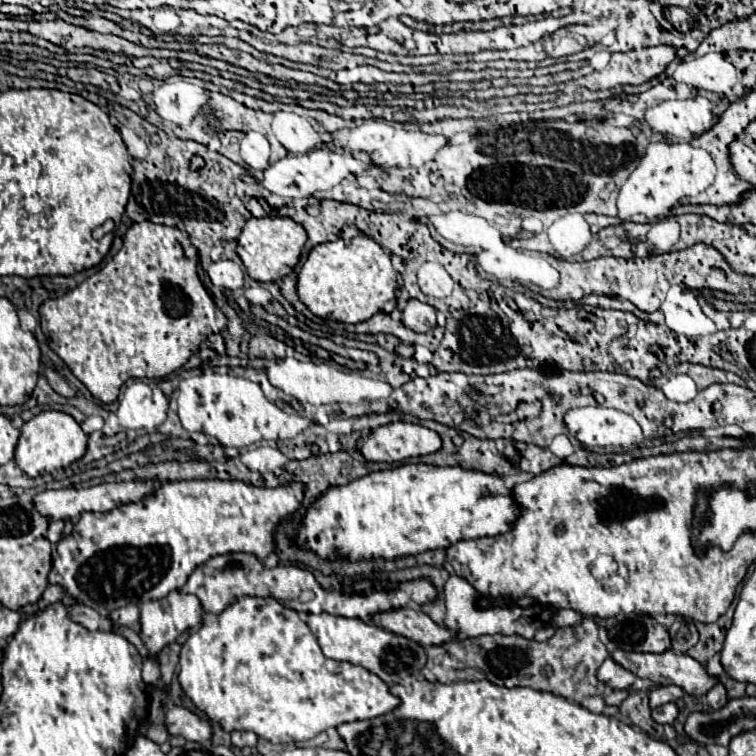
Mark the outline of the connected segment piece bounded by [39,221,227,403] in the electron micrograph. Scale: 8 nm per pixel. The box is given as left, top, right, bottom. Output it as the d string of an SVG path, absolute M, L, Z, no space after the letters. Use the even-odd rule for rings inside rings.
M141 221L141 223L133 223L129 229L127 229L127 235L125 235L125 239L123 239L123 247L121 247L121 251L103 267L103 269L99 269L95 275L91 275L91 277L87 277L79 287L75 287L73 291L69 291L69 293L65 293L63 297L59 297L59 299L49 299L49 301L45 301L41 307L39 307L39 313L41 313L41 329L43 329L43 333L45 333L45 337L49 339L49 347L65 361L65 365L73 371L73 375L91 391L91 395L95 397L95 399L99 399L99 401L103 401L103 403L113 403L115 399L117 399L117 395L119 395L119 389L121 389L121 385L127 381L127 379L131 379L131 377L149 377L149 379L161 379L161 377L167 377L169 373L173 373L173 371L177 371L179 367L183 367L187 361L189 361L189 357L193 355L193 353L197 353L197 349L199 349L199 345L207 339L207 335L209 333L218 333L219 329L225 328L227 325L227 318L222 313L222 311L213 303L212 297L209 297L209 293L205 291L205 287L203 287L203 283L201 283L201 279L199 279L199 275L197 275L197 265L199 265L199 255L197 255L197 249L191 245L191 241L189 241L189 237L187 237L187 233L181 233L177 227L165 227L165 225L155 225L155 223L151 223L151 221ZM171 281L171 291L177 291L179 295L181 295L181 307L177 307L177 313L181 313L181 315L175 315L175 317L171 317L167 311L165 311L165 285Z

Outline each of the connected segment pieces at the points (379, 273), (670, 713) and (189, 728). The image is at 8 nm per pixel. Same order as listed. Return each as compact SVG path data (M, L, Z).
M365 235L353 237L347 245L343 239L337 239L333 243L321 243L313 247L297 278L297 294L305 307L321 319L335 319L341 323L361 323L371 319L387 301L395 298L396 288L397 273L391 265L391 257L371 237Z
M667 703L667 705L661 705L661 707L653 709L653 711L651 711L651 717L653 717L655 723L665 725L665 723L673 723L675 717L677 717L677 713L679 713L679 711L677 711L677 705L675 705L675 703Z
M169 707L165 711L165 729L171 737L183 737L187 741L207 741L213 733L211 723L185 707Z

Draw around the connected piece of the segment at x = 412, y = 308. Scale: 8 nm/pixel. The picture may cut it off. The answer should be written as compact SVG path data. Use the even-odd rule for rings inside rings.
M411 299L403 309L403 325L415 333L427 333L435 327L435 309L427 303Z

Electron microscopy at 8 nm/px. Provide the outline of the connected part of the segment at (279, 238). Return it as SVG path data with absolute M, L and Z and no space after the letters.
M261 217L249 219L237 239L237 255L241 257L247 275L255 281L279 281L293 271L299 263L303 245L307 241L305 229L287 217Z

